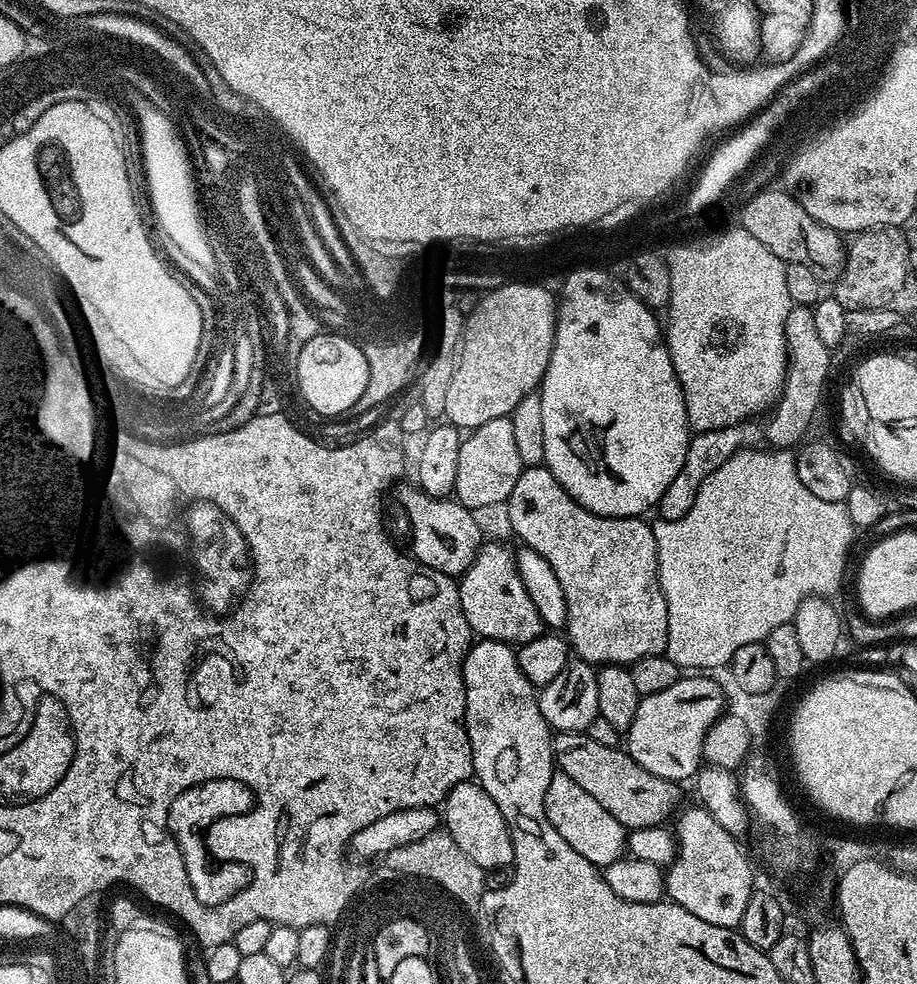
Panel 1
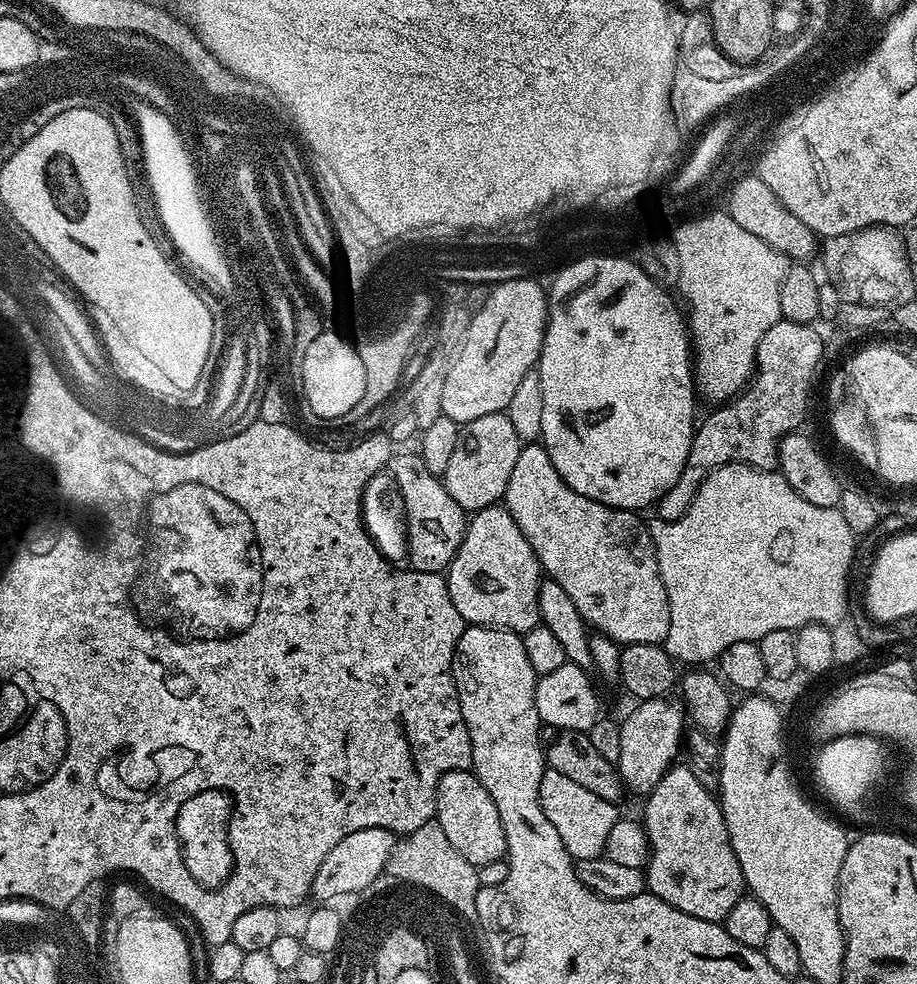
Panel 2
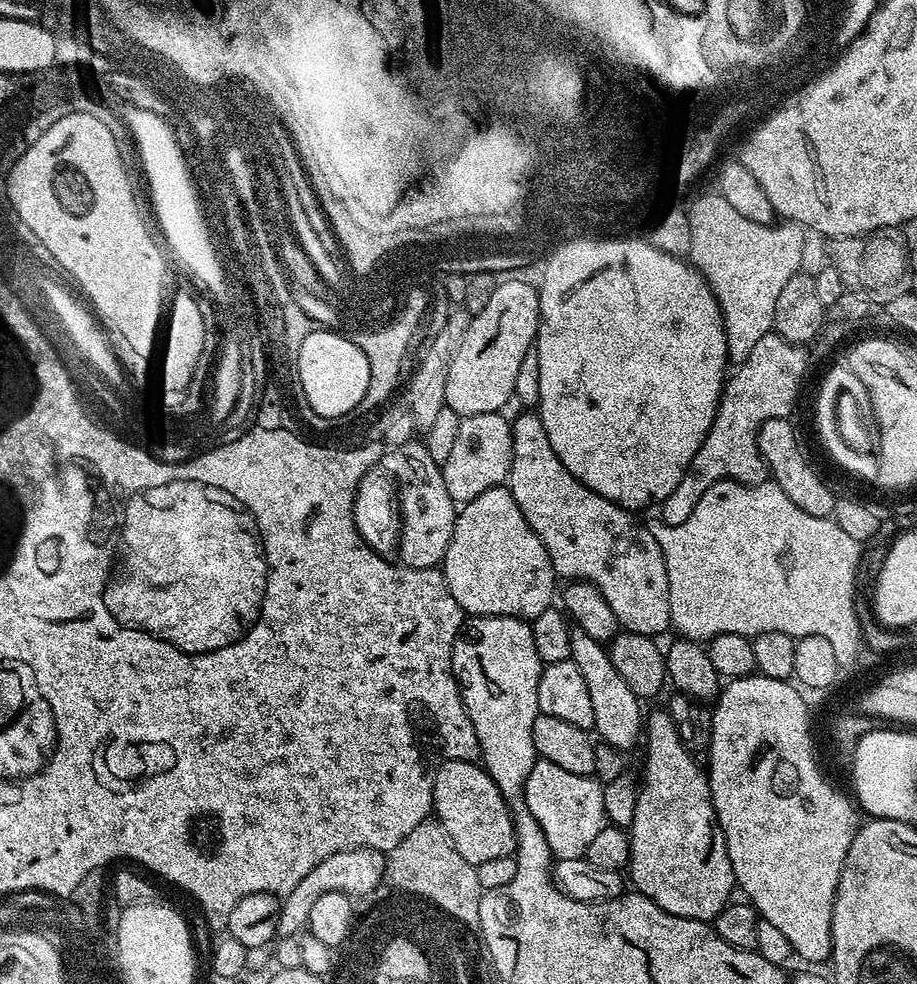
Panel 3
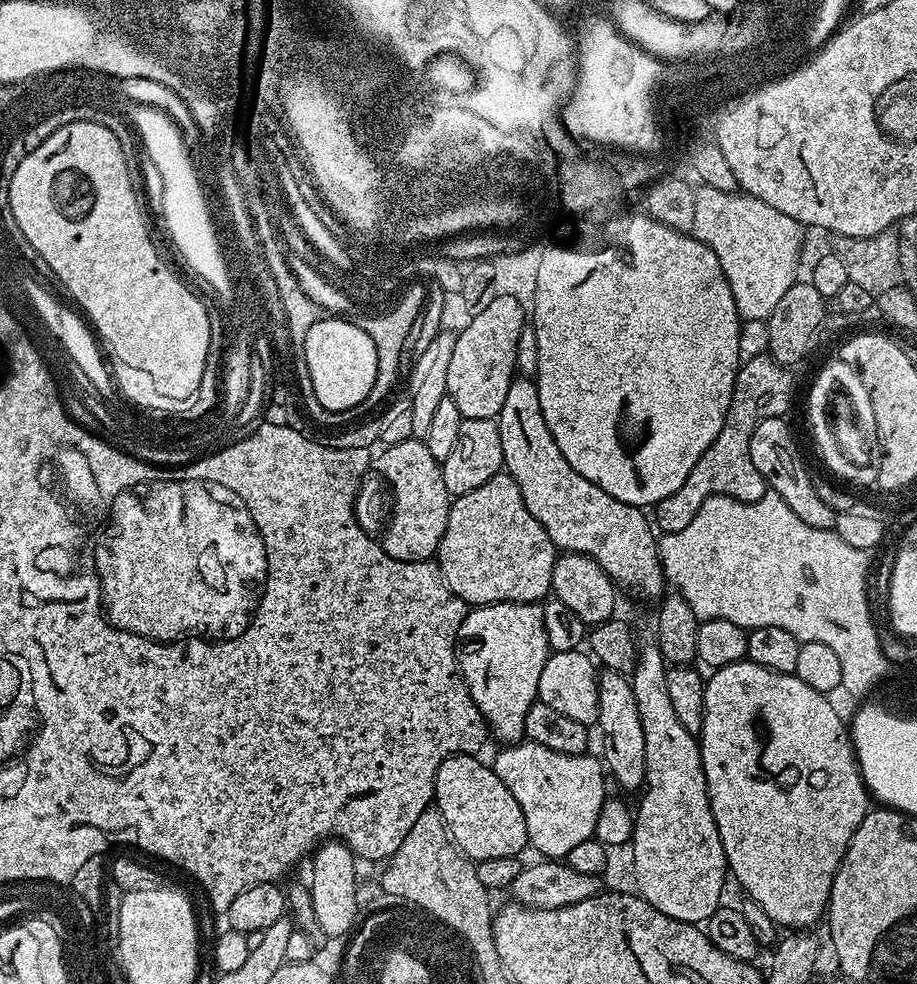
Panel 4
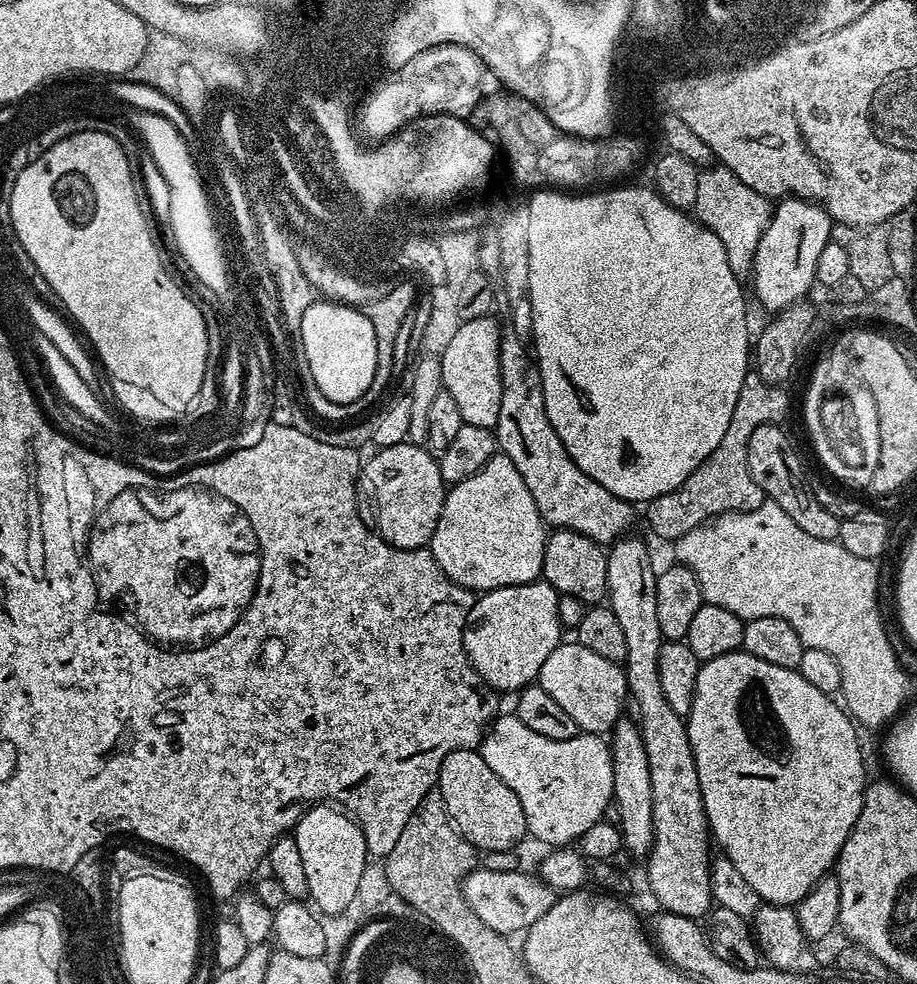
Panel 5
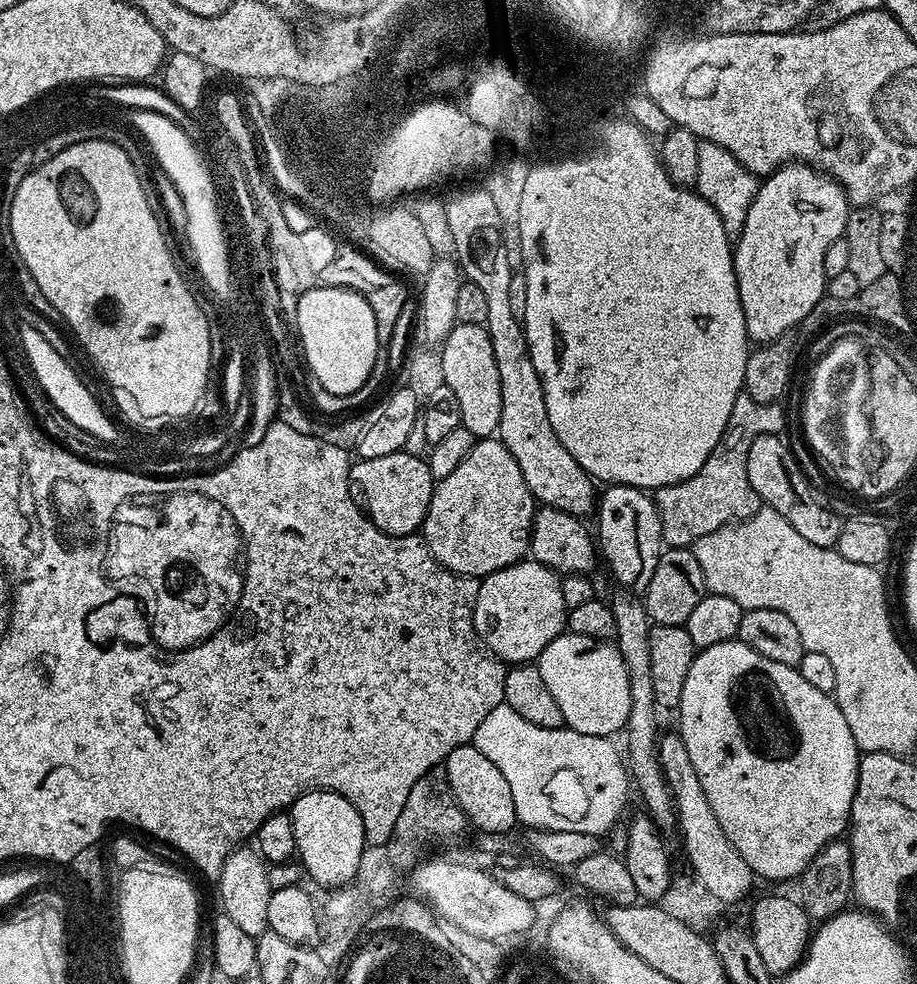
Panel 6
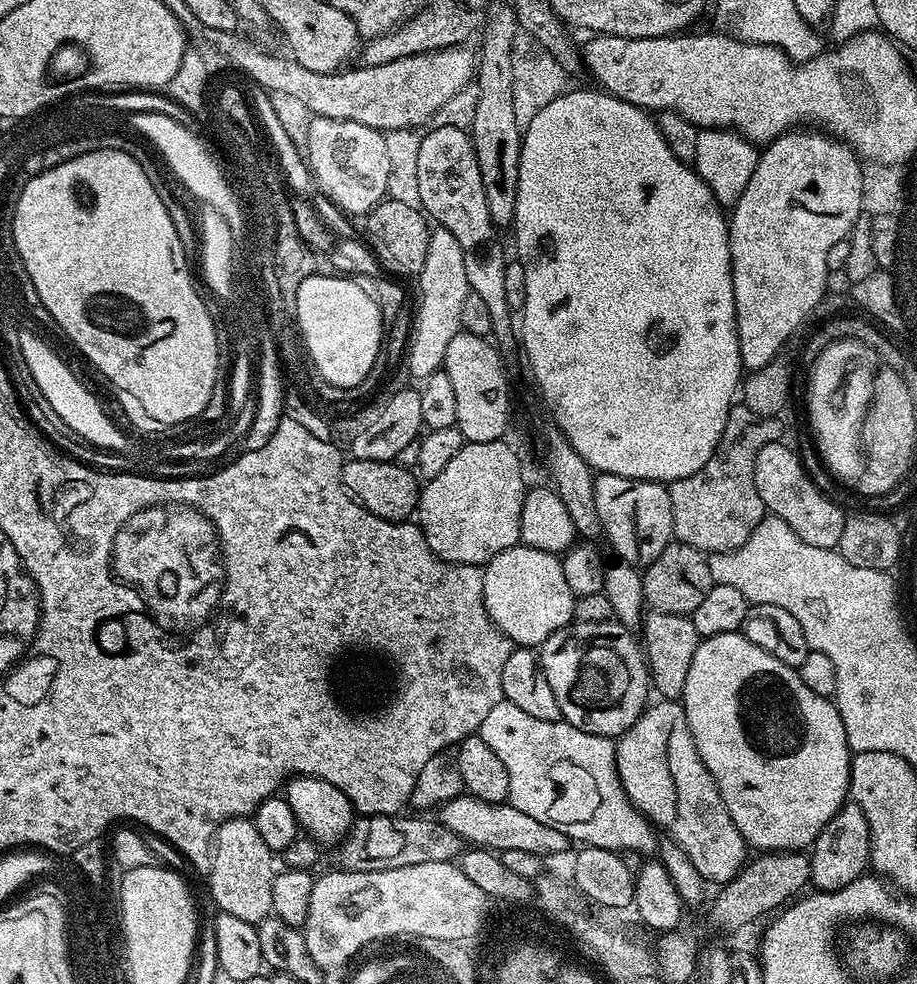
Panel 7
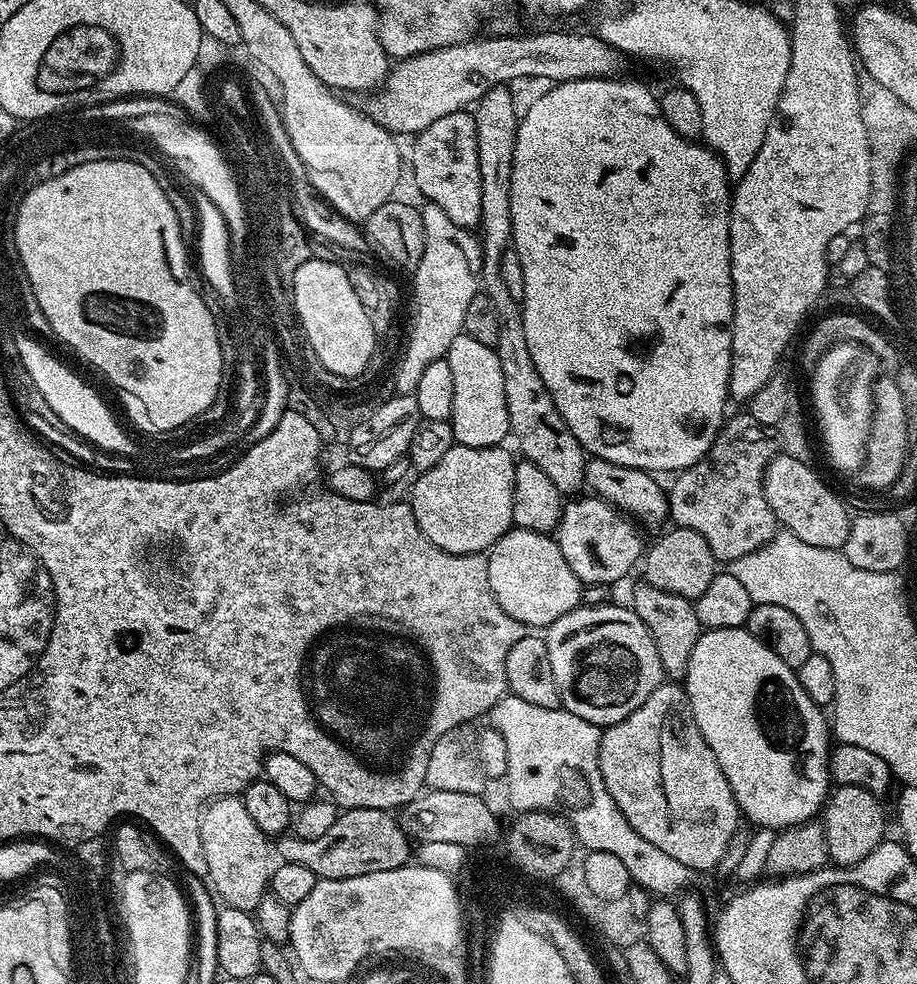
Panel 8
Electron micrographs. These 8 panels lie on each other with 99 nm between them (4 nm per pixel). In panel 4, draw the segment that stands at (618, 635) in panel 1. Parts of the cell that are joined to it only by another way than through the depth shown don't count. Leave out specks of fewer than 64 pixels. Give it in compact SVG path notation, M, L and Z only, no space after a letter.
M522 375L513 379L510 390L506 390L506 402L502 402L498 423L502 434L503 471L518 482L526 510L538 518L556 549L594 558L621 589L629 588L644 600L659 601L666 592L664 567L660 564L658 536L649 517L648 520L644 517L645 509L610 498L602 486L594 486L594 482L582 478L582 474L562 458L550 426L546 426L535 379Z

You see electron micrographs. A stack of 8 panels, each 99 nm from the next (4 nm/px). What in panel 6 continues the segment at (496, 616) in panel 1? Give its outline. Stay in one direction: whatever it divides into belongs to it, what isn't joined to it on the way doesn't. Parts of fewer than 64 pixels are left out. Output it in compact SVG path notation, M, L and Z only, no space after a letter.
M480 438L451 474L435 481L422 539L442 568L449 568L463 576L483 578L529 555L532 519L536 516L537 507L538 501L532 497L530 486L526 486L526 478L522 478L522 470L518 470L514 454L506 450L499 438Z

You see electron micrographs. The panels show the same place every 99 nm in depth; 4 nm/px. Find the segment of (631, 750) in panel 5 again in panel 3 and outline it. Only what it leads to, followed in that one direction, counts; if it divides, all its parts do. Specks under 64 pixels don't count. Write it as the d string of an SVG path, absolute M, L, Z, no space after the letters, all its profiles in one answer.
M573 627L570 634L570 654L571 660L578 666L582 679L586 682L586 690L590 693L590 703L594 709L595 735L600 735L598 737L603 743L619 750L634 747L636 739L639 736L641 739L642 736L642 701L634 694L634 690L630 690L630 686L626 686L614 662L610 662L607 647L601 641L590 638L586 630Z

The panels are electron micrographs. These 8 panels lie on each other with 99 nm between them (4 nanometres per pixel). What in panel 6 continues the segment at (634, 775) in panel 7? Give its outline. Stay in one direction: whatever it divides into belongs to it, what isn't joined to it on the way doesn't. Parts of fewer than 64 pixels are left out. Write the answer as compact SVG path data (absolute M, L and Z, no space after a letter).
M661 735L658 740L660 766L664 771L664 781L672 792L676 806L678 832L684 835L684 852L692 863L694 876L700 880L707 890L720 898L724 905L736 904L752 888L754 874L750 866L734 850L730 838L722 834L722 826L718 818L714 818L714 810L710 810L710 802L706 802L706 794L702 794L702 782L698 782L698 774L694 774L694 766L690 762L690 754L686 754L686 746L679 735Z

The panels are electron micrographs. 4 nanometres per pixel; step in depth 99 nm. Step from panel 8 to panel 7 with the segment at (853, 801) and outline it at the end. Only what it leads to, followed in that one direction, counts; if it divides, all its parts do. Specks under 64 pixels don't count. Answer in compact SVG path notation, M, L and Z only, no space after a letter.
M845 802L838 814L834 814L830 822L826 822L826 826L810 846L808 862L811 887L822 892L833 892L835 888L846 886L869 871L870 830L866 814L862 814L855 802Z

